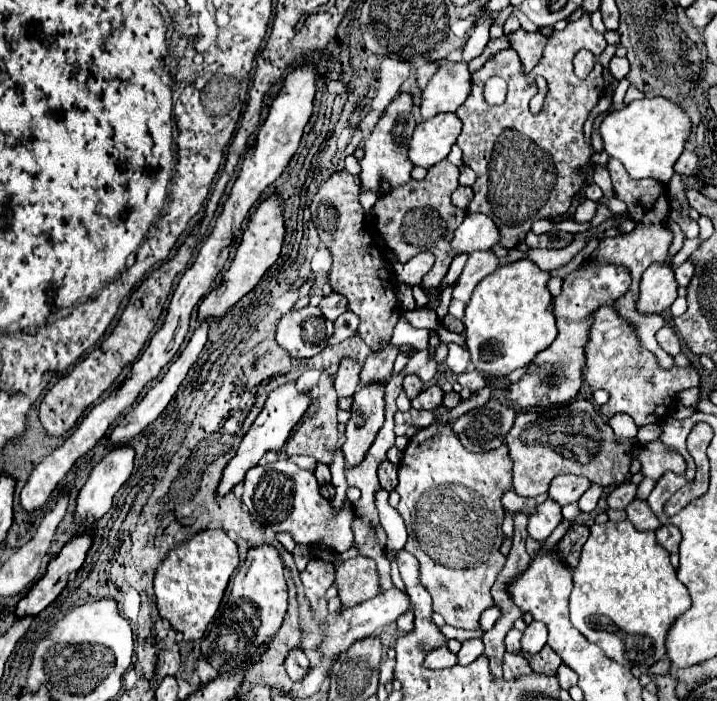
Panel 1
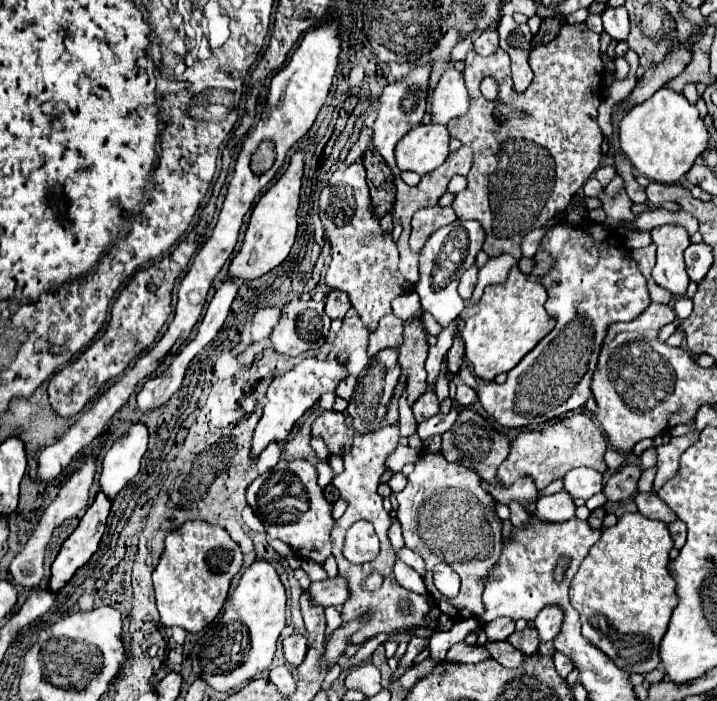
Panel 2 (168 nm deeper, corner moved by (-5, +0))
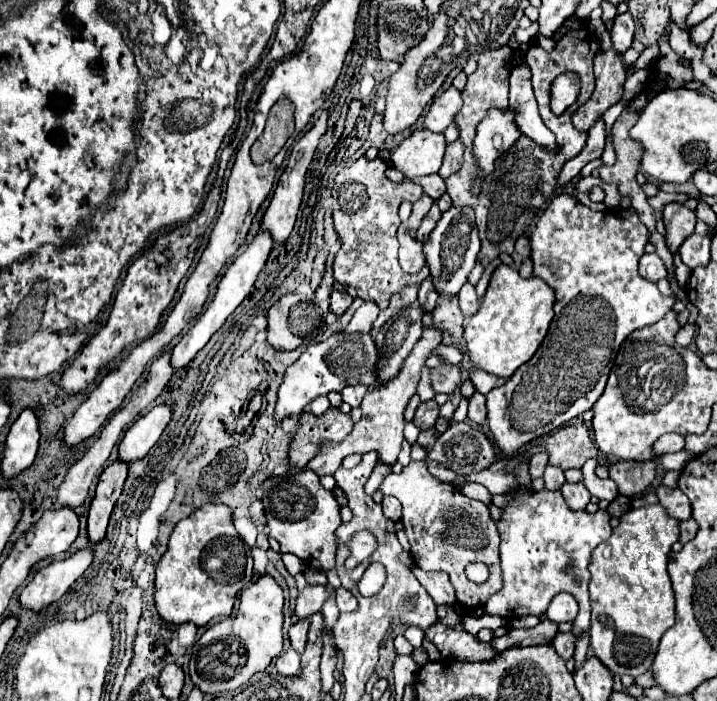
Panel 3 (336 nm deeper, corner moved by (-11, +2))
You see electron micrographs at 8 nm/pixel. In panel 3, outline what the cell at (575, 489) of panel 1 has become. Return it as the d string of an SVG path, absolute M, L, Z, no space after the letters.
M589 458L585 464L583 464L583 484L587 486L587 490L597 496L599 500L609 500L613 502L619 494L617 490L617 484L613 480L601 480L595 476L595 468L597 468L597 458Z

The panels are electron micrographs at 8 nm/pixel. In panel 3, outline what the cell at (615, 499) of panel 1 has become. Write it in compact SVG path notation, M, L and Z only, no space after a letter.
M613 462L609 464L609 478L619 486L619 494L637 496L645 492L657 474L657 462Z

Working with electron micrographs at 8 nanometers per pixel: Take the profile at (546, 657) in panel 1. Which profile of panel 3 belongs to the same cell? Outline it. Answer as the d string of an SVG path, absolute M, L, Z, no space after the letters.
M437 606L437 622L425 630L425 636L435 644L443 658L483 662L499 654L491 648L491 644L485 644L477 636L465 632L461 622L463 616L457 614L453 606Z

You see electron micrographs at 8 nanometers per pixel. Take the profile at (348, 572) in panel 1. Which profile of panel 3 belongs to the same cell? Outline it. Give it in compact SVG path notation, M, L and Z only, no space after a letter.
M305 586L295 602L295 616L305 618L321 610L323 602L329 598L329 592L325 586Z

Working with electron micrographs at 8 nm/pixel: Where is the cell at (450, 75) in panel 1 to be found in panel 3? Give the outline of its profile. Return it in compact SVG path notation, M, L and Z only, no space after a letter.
M451 86L447 92L443 92L439 98L433 100L429 112L423 118L423 126L431 132L443 132L453 122L461 106L463 106L461 92Z

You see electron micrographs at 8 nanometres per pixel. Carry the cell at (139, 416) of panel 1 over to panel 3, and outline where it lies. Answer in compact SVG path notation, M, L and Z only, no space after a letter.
M259 230L259 232L255 234L253 242L247 246L247 250L245 250L243 254L239 254L239 256L233 260L233 264L219 276L217 292L215 292L213 300L207 302L205 310L199 314L199 318L195 320L195 324L181 336L181 342L173 348L171 366L173 366L177 372L183 370L183 368L193 360L193 356L195 356L195 354L209 342L209 338L223 326L223 322L227 320L227 316L229 316L229 314L243 302L243 298L251 292L253 282L255 282L257 274L261 272L261 268L265 266L271 248L273 248L273 238L271 238L271 234L269 234L267 230Z

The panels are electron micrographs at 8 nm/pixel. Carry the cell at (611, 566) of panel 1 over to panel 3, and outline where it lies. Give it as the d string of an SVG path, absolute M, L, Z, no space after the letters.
M661 504L643 506L631 510L621 516L619 526L613 528L609 540L599 544L593 550L589 572L591 572L591 646L595 656L613 672L613 674L629 674L637 678L647 672L657 654L657 644L661 636L675 624L675 598L671 580L667 574L667 560L671 546L679 540L679 520L671 518Z

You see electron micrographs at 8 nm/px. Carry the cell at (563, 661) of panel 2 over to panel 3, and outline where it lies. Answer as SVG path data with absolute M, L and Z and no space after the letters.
M557 632L553 638L553 646L563 660L569 660L575 650L575 634L573 632Z

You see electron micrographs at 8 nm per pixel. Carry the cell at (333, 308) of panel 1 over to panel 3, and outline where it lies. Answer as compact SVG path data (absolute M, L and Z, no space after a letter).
M335 290L335 292L331 292L329 310L331 310L333 314L341 316L341 314L351 306L351 302L353 302L353 298L351 298L349 292L339 292L339 290Z

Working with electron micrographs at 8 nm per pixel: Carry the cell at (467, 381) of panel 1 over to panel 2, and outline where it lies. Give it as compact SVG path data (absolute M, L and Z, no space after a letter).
M455 380L455 384L457 384L457 396L455 398L459 400L459 404L461 406L471 406L475 402L475 390L461 380Z

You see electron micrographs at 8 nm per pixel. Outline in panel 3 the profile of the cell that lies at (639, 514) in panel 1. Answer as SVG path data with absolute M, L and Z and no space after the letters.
M661 486L657 488L657 496L659 496L659 504L677 520L687 520L691 518L691 502L689 498L679 490L679 488L667 488Z

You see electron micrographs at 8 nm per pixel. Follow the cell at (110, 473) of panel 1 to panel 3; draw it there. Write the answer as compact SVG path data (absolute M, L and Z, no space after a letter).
M171 404L153 406L147 414L143 414L125 432L125 438L119 444L119 460L133 462L137 458L143 458L153 448L153 444L159 440L163 430L167 428L171 414L173 414Z

